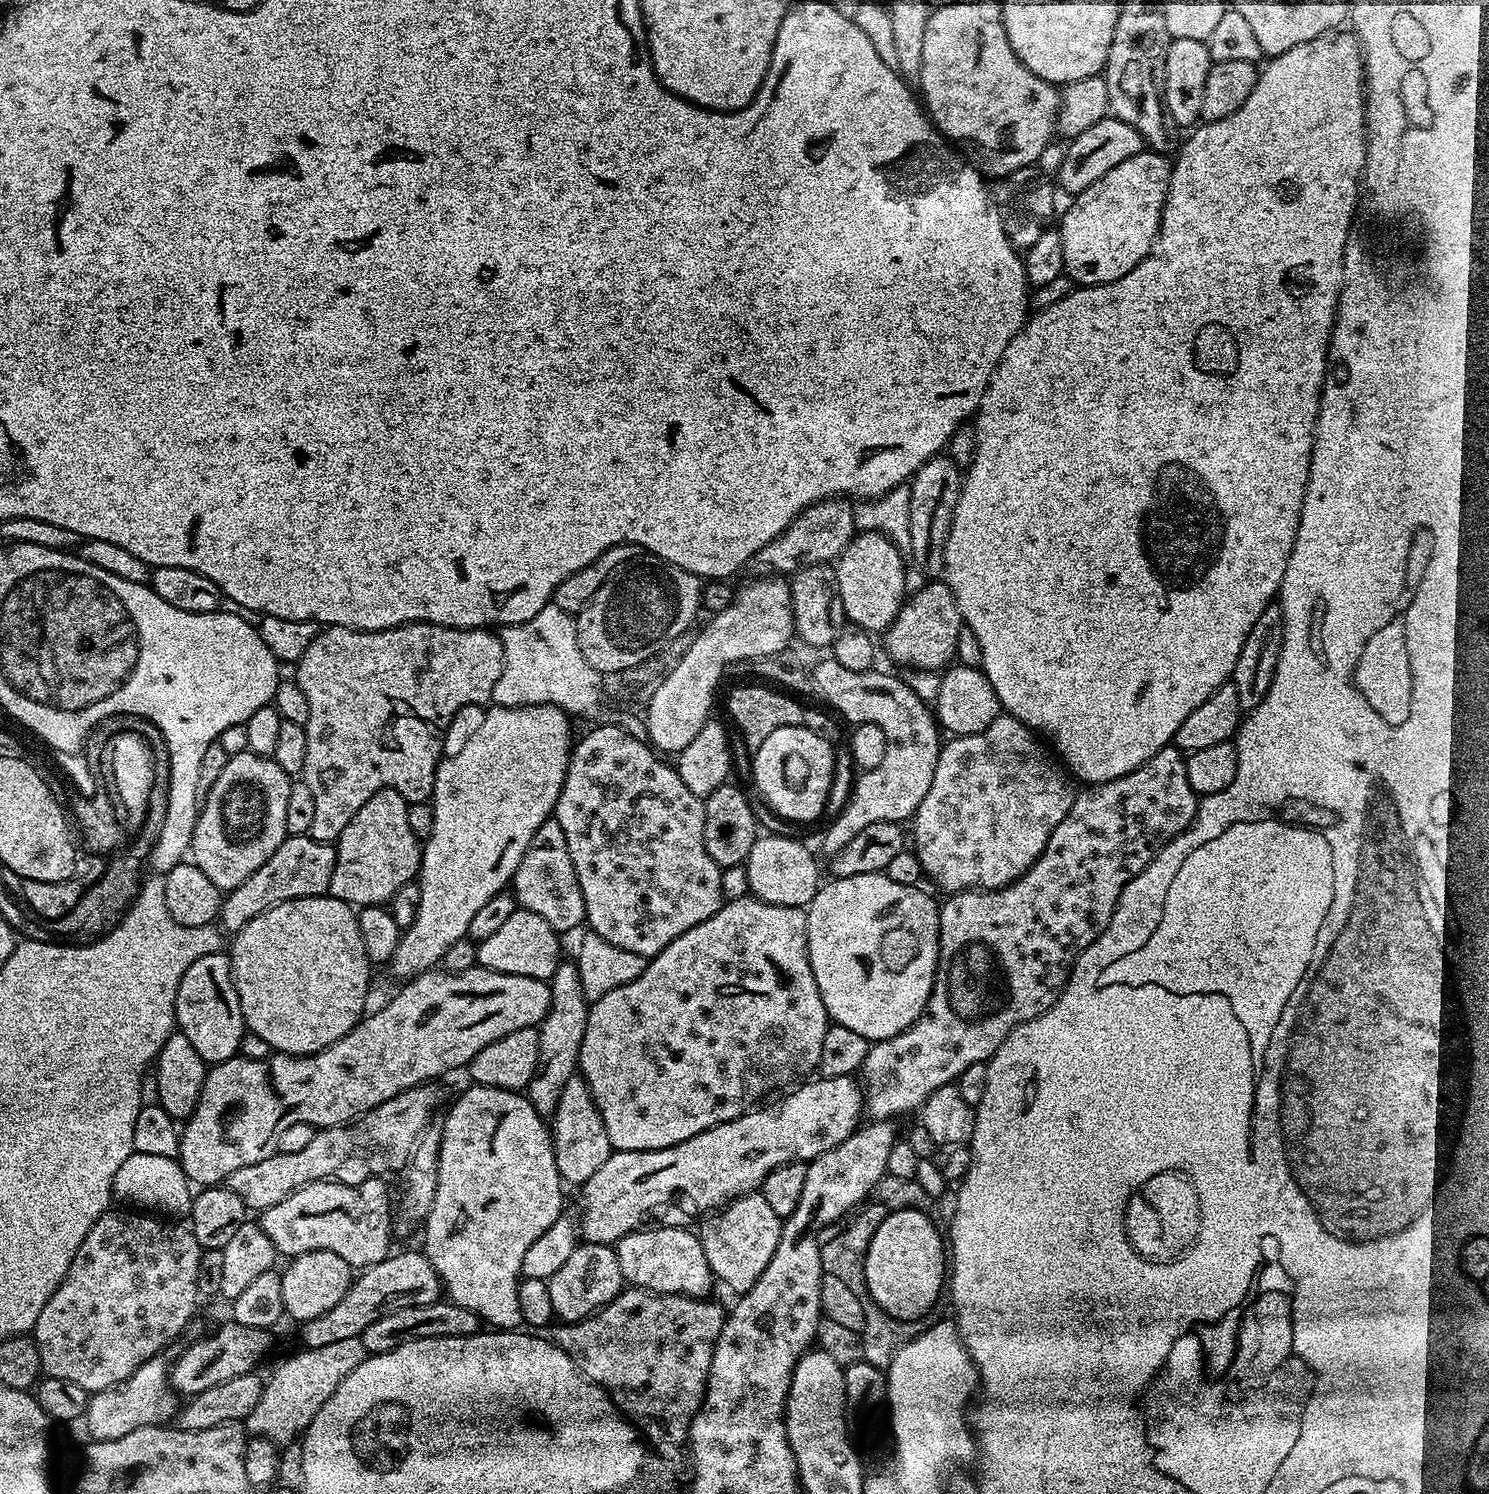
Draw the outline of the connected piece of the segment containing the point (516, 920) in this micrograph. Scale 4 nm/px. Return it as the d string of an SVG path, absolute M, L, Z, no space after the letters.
M517 910L490 938L476 944L476 962L481 968L489 968L502 974L518 974L526 978L551 981L554 970L562 962L561 937L538 914Z

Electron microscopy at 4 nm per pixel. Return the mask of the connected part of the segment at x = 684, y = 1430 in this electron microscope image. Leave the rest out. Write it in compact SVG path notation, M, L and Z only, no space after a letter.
M628 1286L593 1316L573 1324L557 1323L551 1329L550 1339L572 1359L576 1369L591 1384L597 1384L616 1403L656 1455L675 1462L683 1452L685 1455L692 1419L704 1401L710 1362L714 1358L714 1346L725 1315L726 1308L715 1304L712 1298L661 1296L659 1292L649 1292L646 1288Z

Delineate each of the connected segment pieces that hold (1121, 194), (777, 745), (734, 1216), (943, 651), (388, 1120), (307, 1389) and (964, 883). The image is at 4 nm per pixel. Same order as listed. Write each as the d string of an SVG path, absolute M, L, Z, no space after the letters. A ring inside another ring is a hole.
M1145 150L1126 158L1126 162L1118 162L1118 166L1114 166L1110 174L1102 174L1094 186L1086 186L1086 190L1071 197L1072 205L1065 210L1064 217L1062 212L1061 220L1058 220L1067 279L1077 280L1075 283L1080 286L1109 284L1122 278L1122 274L1130 274L1130 270L1150 254L1160 229L1171 173L1172 160L1165 153Z
M782 726L782 730L774 730L758 750L751 753L752 780L756 783L758 791L764 795L764 800L784 820L797 820L804 824L807 820L816 820L825 815L824 807L830 794L830 782L832 781L832 767L834 758L833 745L829 744L818 734L803 726Z
M759 1191L739 1196L715 1214L703 1217L698 1224L698 1235L713 1277L719 1283L721 1280L733 1294L748 1292L754 1286L754 1278L762 1278L762 1270L770 1266L770 1258L778 1250L781 1223L782 1217L774 1214Z
M943 582L925 584L928 584L925 588L918 589L913 596L911 593L905 599L894 622L883 633L882 644L884 640L889 658L896 664L905 664L905 669L936 672L949 663L948 659L951 661L955 657L962 621L956 599L948 585Z
M419 1084L347 1124L319 1129L313 1140L294 1154L277 1152L270 1158L262 1158L262 1162L254 1162L254 1166L234 1170L234 1174L228 1176L226 1186L242 1198L248 1209L263 1210L278 1206L282 1198L310 1182L334 1180L337 1184L361 1184L373 1178L387 1177L387 1172L399 1173L410 1160L417 1140L429 1127L432 1111L439 1104L440 1092L436 1086Z
M357 1336L332 1345L302 1348L299 1351L284 1361L270 1378L267 1377L262 1398L244 1421L249 1435L266 1437L278 1446L293 1443L307 1431L314 1414L322 1408L330 1394L334 1394L346 1375L368 1355Z
M1002 714L998 718L994 718L994 722L990 722L990 726L986 726L986 730L969 736L952 736L949 741L949 744L947 741L941 747L938 754L938 766L934 766L934 782L930 782L930 790L926 794L926 798L922 798L915 816L910 821L910 827L912 827L912 832L910 828L910 840L911 843L912 840L916 843L914 845L916 857L922 862L925 877L929 881L932 879L944 891L944 894L1004 888L1008 884L1013 884L1026 870L1030 870L1032 863L1042 854L1050 834L1058 826L1058 822L1062 822L1062 818L1066 818L1070 806L1076 801L1077 789L1072 789L1073 781L1070 779L1069 773L1057 763L1053 753L1038 739L1037 733L1013 716Z

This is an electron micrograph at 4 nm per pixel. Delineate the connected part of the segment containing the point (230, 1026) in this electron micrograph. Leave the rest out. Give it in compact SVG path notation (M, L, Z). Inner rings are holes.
M223 951L198 958L198 962L182 974L176 995L176 1022L178 1031L190 1038L190 1046L198 1050L205 1065L221 1064L239 1053L246 1031L244 1015L232 981L232 961Z

